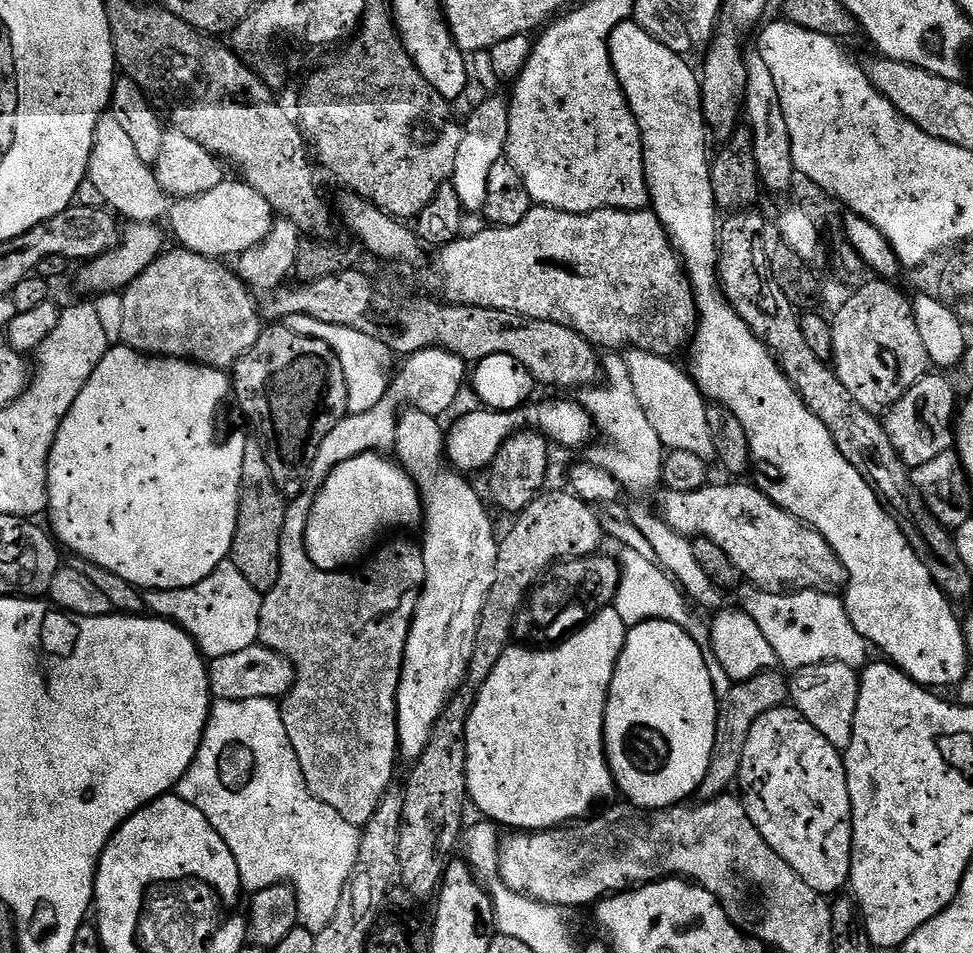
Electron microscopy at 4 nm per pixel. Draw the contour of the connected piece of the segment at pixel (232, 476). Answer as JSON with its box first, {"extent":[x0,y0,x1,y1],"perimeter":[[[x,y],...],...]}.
{"extent":[47,346,246,591],"perimeter":[[[112,346],[102,358],[102,362],[98,362],[98,366],[94,370],[94,374],[90,374],[90,382],[86,382],[86,386],[82,386],[82,394],[78,394],[78,399],[74,401],[74,406],[70,406],[70,414],[66,414],[66,418],[62,422],[62,426],[58,430],[58,434],[54,438],[54,446],[50,450],[50,458],[48,459],[48,511],[47,519],[52,519],[52,528],[50,532],[53,537],[65,549],[69,548],[73,552],[73,557],[81,560],[88,560],[91,564],[102,566],[102,570],[110,570],[110,574],[118,574],[118,578],[126,578],[126,582],[134,588],[141,590],[152,589],[154,591],[174,591],[179,588],[194,587],[196,583],[202,582],[218,565],[229,559],[232,551],[232,543],[234,542],[234,530],[238,522],[238,506],[240,505],[240,479],[242,478],[242,454],[246,454],[246,436],[236,432],[229,438],[225,444],[219,444],[216,441],[216,415],[220,412],[220,407],[224,404],[224,399],[230,396],[230,376],[227,371],[219,368],[207,368],[205,364],[197,364],[191,360],[177,360],[171,356],[150,356],[143,352],[136,352],[133,348],[127,346]]]}

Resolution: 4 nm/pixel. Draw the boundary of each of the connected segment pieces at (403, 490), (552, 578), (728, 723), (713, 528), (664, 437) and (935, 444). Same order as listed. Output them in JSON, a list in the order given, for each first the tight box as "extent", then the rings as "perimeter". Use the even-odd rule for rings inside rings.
[{"extent":[306,452,422,570],"perimeter":[[[367,452],[342,462],[323,477],[324,485],[311,497],[312,508],[306,522],[306,550],[318,570],[347,569],[383,532],[408,528],[422,520],[420,489],[408,471],[395,459],[379,452]]]},{"extent":[515,555,620,646],"perimeter":[[[604,555],[580,556],[577,560],[552,565],[529,592],[524,607],[516,617],[515,635],[524,639],[521,641],[536,646],[555,646],[567,640],[577,628],[587,624],[590,614],[601,606],[611,605],[620,585],[620,565],[613,557],[611,560]]]},{"extent":[698,671,790,801],"perimeter":[[[779,671],[760,672],[754,678],[733,683],[727,696],[723,697],[716,717],[716,737],[714,750],[710,758],[710,770],[706,770],[706,778],[700,783],[698,793],[701,801],[714,800],[725,795],[728,788],[737,783],[742,766],[742,750],[746,746],[746,738],[750,734],[750,726],[766,714],[766,710],[783,708],[790,700],[790,684],[787,679],[779,676]]]},{"extent":[659,482,846,594],"perimeter":[[[712,482],[693,492],[665,491],[664,497],[660,500],[659,515],[663,516],[668,525],[681,537],[705,536],[710,538],[710,542],[714,542],[714,546],[722,546],[722,550],[730,554],[730,562],[738,566],[741,577],[747,583],[756,585],[757,588],[764,588],[768,592],[830,592],[836,594],[845,587],[846,577],[842,562],[834,554],[834,550],[822,534],[818,534],[809,524],[802,523],[786,510],[779,508],[769,496],[765,496],[751,483],[728,483],[732,484]]]},{"extent":[626,350,715,458],"perimeter":[[[632,350],[627,353],[626,359],[630,382],[634,382],[634,394],[638,394],[638,402],[642,410],[646,410],[646,418],[650,426],[654,426],[665,449],[673,452],[687,450],[690,454],[705,458],[715,457],[714,438],[710,438],[708,421],[709,405],[700,393],[700,387],[692,381],[691,375],[672,364],[676,362],[667,356]]]},{"extent":[882,374,956,470],"perimeter":[[[926,374],[912,388],[898,398],[893,408],[889,408],[882,423],[894,450],[902,458],[909,470],[930,462],[930,458],[938,458],[949,451],[954,444],[954,408],[956,388],[947,380],[947,375]]]}]

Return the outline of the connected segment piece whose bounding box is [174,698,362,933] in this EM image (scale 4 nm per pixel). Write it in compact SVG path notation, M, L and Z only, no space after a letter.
M246 698L246 702L216 700L209 711L198 754L174 792L190 802L190 806L198 806L198 810L206 814L206 822L222 834L222 842L230 846L230 854L234 854L234 862L238 862L240 882L245 889L291 884L298 898L300 924L315 933L330 926L330 918L334 918L334 910L338 910L338 902L342 902L342 890L356 869L362 832L357 825L346 822L338 810L330 810L330 806L306 786L277 701L262 698Z

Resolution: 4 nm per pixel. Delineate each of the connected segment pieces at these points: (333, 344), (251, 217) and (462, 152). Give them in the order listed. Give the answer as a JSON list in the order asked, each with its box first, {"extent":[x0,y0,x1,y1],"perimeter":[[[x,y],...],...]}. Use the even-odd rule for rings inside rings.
[{"extent":[286,316,390,414],"perimeter":[[[292,316],[286,323],[290,330],[294,330],[294,334],[318,338],[322,342],[326,342],[326,346],[330,346],[330,350],[334,350],[338,362],[342,362],[342,374],[346,374],[349,413],[362,414],[366,410],[374,410],[374,406],[378,406],[378,402],[384,397],[384,393],[390,387],[390,372],[388,376],[390,353],[388,347],[381,340],[375,340],[358,330],[350,330],[346,326],[334,326],[330,322],[318,322],[318,318],[310,318],[309,316]]]},{"extent":[87,114,274,258],"perimeter":[[[110,114],[102,115],[98,118],[98,126],[94,126],[94,142],[90,150],[90,162],[88,163],[87,183],[92,184],[92,188],[101,196],[103,203],[107,205],[113,213],[125,216],[125,221],[138,224],[156,224],[168,216],[168,224],[172,227],[172,232],[177,236],[179,247],[188,249],[189,252],[197,252],[203,256],[213,258],[235,258],[242,255],[246,250],[258,246],[270,234],[274,223],[274,213],[270,202],[258,194],[243,179],[225,178],[214,190],[206,190],[206,194],[201,196],[189,196],[187,198],[176,198],[171,201],[172,205],[168,208],[170,197],[156,181],[155,171],[138,158],[134,150],[131,139],[126,135],[121,124]]]},{"extent":[450,96,510,213],"perimeter":[[[500,96],[484,100],[462,124],[462,142],[458,142],[458,158],[454,158],[454,170],[450,183],[458,192],[458,198],[465,213],[479,213],[486,202],[486,181],[490,179],[490,170],[494,162],[505,159],[510,130],[509,101]]]}]

